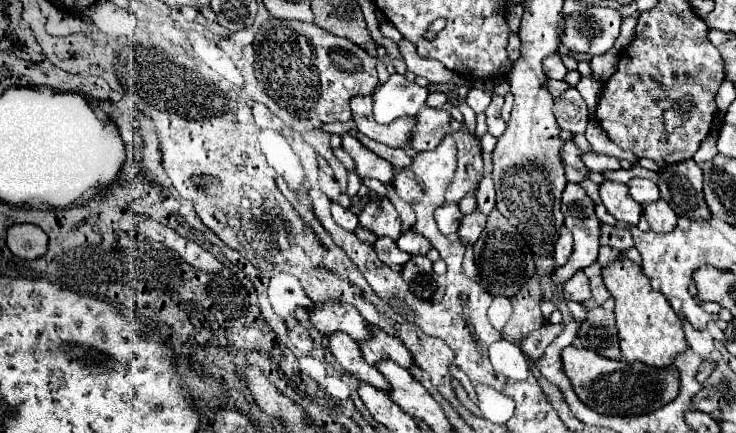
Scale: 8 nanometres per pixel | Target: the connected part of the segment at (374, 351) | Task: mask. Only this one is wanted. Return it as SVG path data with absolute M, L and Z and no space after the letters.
M379 327L373 329L373 339L369 339L369 343L359 343L359 345L369 365L377 365L379 361L385 361L385 359L395 361L403 369L411 369L415 365L411 351L401 343L401 339L383 333Z

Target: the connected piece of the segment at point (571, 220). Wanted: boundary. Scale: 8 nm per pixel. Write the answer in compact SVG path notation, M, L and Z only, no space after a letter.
M567 183L567 187L563 191L561 211L563 211L563 217L565 217L565 225L567 225L567 229L573 235L575 245L573 245L573 253L571 253L569 261L553 273L553 281L557 285L563 285L567 279L571 279L575 275L575 271L585 269L587 265L595 263L597 251L599 251L599 237L601 237L601 221L595 215L595 203L593 203L593 199L585 193L585 189L579 183Z

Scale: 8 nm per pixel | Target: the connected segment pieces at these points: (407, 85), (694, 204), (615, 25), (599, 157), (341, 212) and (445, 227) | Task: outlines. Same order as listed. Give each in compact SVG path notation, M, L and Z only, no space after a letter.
M393 73L385 85L373 93L373 115L377 123L393 123L399 117L417 115L427 101L429 91L409 81L405 75Z
M689 159L685 163L665 165L659 173L661 197L673 207L679 217L689 217L693 221L711 221L711 211L703 195L703 171Z
M587 5L579 13L565 15L561 25L561 43L573 53L607 53L619 37L621 13L611 7Z
M590 152L583 154L583 162L589 169L595 172L614 171L621 169L619 160L602 153Z
M333 203L333 205L331 205L331 215L333 215L335 223L341 225L343 229L347 229L347 231L355 231L355 227L359 225L359 217L357 217L357 213L353 213L351 209L341 207L339 203Z
M445 203L435 211L435 221L443 235L455 235L461 219L463 219L463 213L457 203Z

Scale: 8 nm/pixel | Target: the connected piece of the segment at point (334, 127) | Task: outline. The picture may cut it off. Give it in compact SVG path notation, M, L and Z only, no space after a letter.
M347 121L347 123L327 123L321 127L323 131L327 133L337 133L337 135L343 135L343 133L349 133L349 131L355 131L355 123L353 121Z

